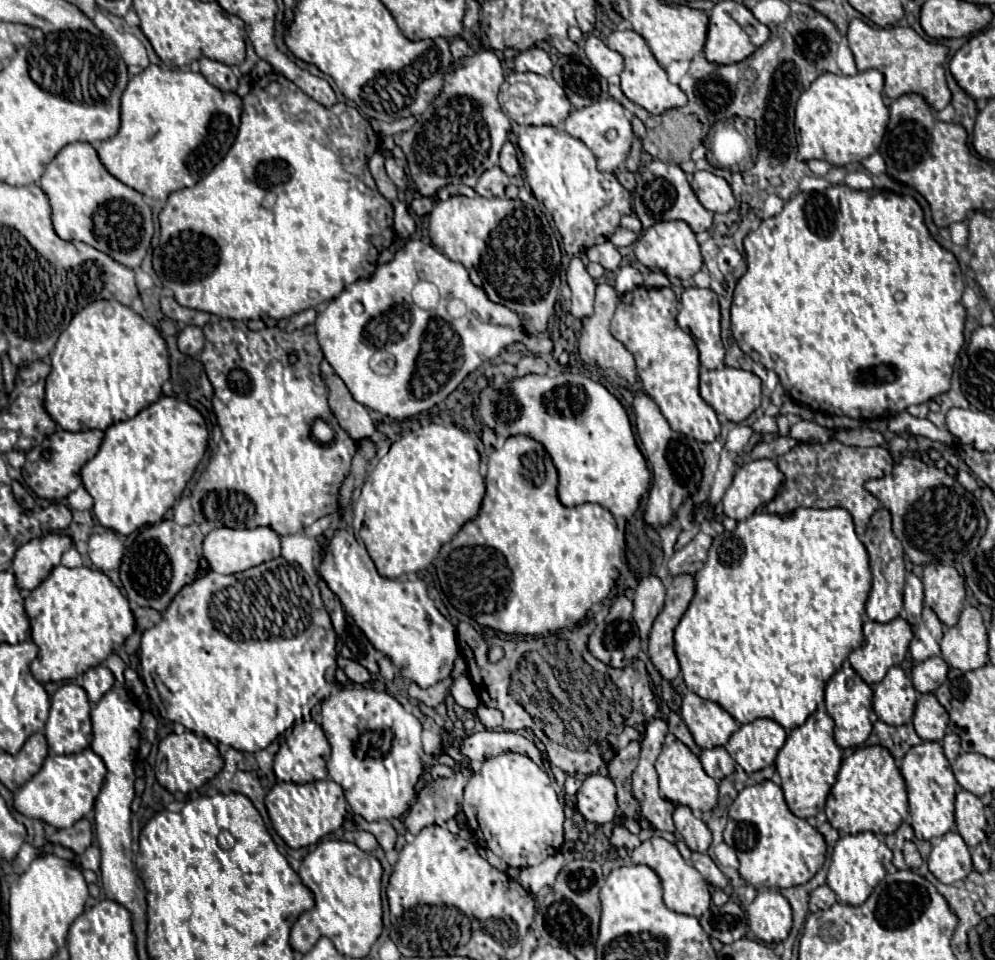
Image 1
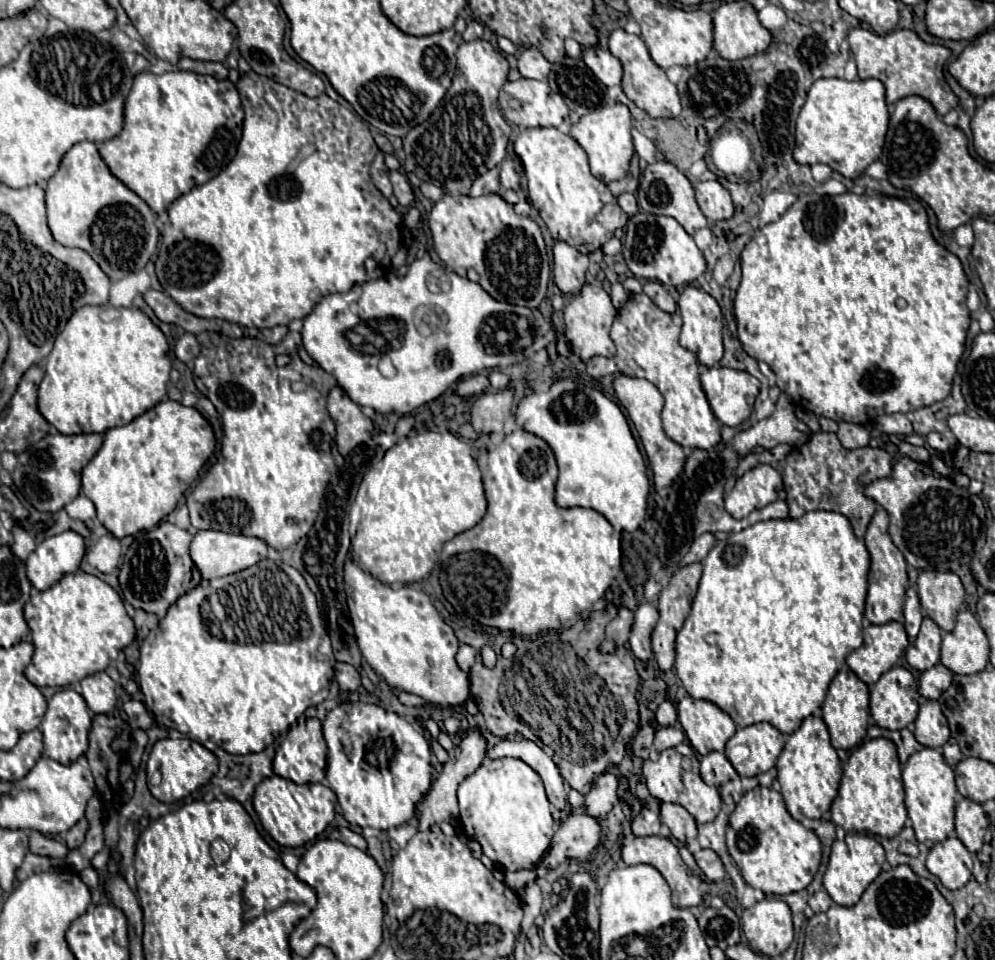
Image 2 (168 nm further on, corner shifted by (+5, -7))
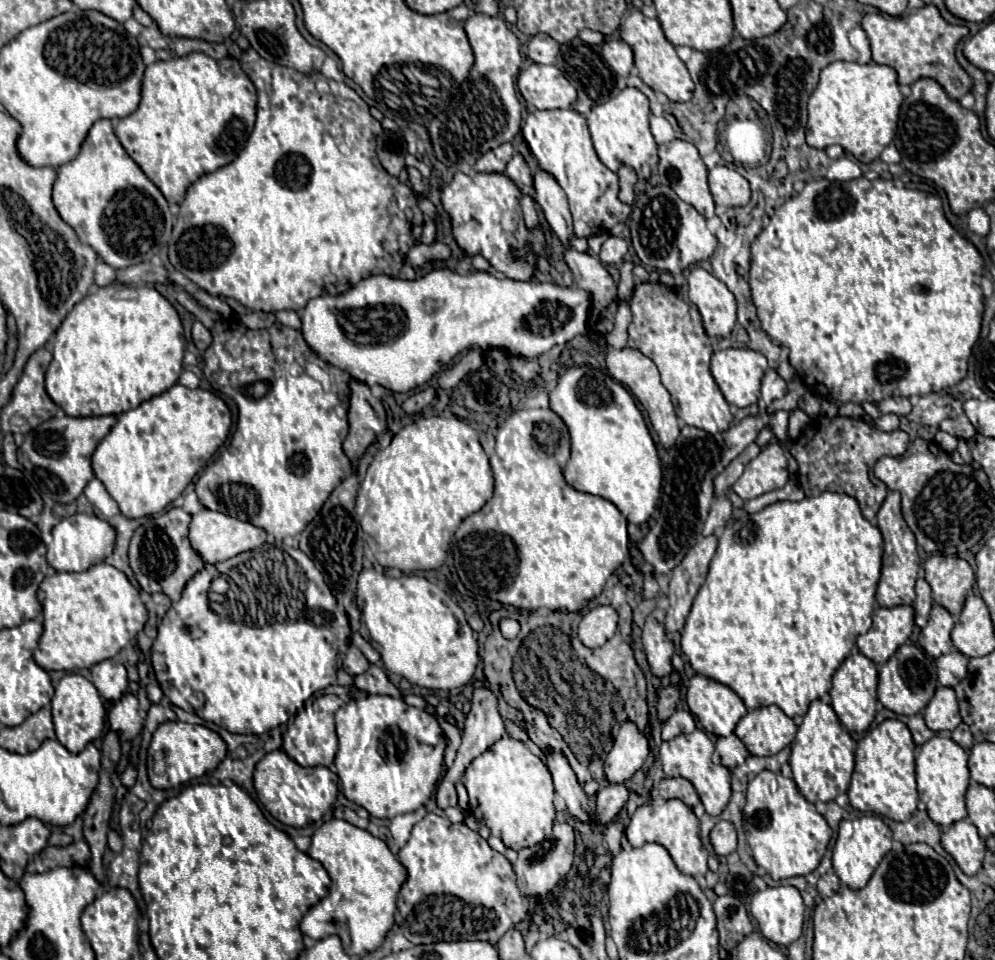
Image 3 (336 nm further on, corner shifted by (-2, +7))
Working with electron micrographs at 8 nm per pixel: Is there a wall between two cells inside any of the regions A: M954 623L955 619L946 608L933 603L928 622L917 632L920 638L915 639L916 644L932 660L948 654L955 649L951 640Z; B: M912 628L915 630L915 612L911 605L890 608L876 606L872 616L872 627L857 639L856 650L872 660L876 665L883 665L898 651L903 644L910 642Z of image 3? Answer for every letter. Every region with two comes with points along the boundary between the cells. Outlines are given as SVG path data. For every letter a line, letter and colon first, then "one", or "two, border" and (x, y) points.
A: one
B: one

